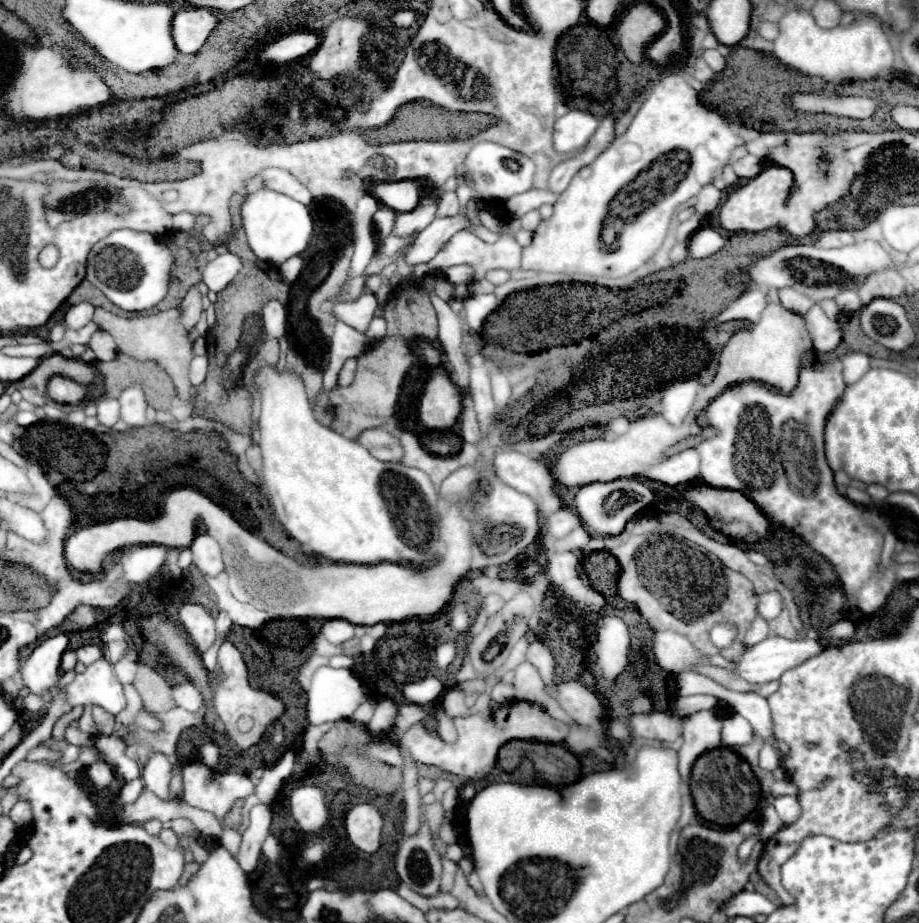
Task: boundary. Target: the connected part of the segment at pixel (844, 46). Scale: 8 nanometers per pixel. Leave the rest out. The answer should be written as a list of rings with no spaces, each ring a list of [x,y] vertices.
[[[790,10],[778,24],[780,36],[774,40],[774,56],[788,68],[806,76],[818,76],[830,84],[878,78],[890,70],[890,60],[894,60],[894,50],[890,56],[888,36],[872,16],[854,20],[850,26],[824,30],[816,26],[810,12]]]

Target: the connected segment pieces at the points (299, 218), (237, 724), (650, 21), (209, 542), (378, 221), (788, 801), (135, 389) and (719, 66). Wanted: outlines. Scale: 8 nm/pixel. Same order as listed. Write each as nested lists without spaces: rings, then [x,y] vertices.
[[[260,188],[258,192],[246,194],[240,216],[242,216],[242,228],[246,232],[252,252],[260,260],[270,262],[270,264],[280,264],[280,262],[304,252],[310,242],[312,230],[314,230],[310,210],[304,204],[300,204],[280,192],[274,192],[270,188]]]
[[[232,642],[222,644],[222,648],[218,652],[218,666],[222,670],[222,676],[218,678],[218,684],[216,684],[214,708],[216,708],[218,716],[222,718],[222,722],[226,724],[226,732],[228,732],[230,740],[234,742],[236,754],[240,754],[242,750],[254,746],[262,738],[266,728],[284,714],[284,702],[266,690],[258,690],[258,688],[250,686],[248,668],[242,658],[242,652]]]
[[[638,2],[622,14],[614,30],[624,56],[632,64],[642,64],[644,48],[664,30],[664,14],[658,8],[652,8],[652,4]]]
[[[208,534],[196,536],[194,542],[190,544],[190,550],[194,554],[194,566],[198,566],[198,570],[202,574],[218,576],[220,572],[224,572],[222,550],[212,536],[208,536]]]
[[[380,208],[380,210],[374,214],[374,230],[376,230],[376,236],[378,236],[378,238],[386,238],[386,236],[390,234],[394,216],[396,216],[396,212],[394,212],[392,208]]]
[[[778,796],[774,798],[774,810],[778,812],[784,824],[792,824],[800,816],[800,804],[796,796]]]
[[[132,384],[128,386],[122,394],[120,394],[120,418],[124,424],[128,424],[130,428],[140,428],[146,426],[146,408],[148,408],[148,400],[144,396],[144,388],[142,384]]]
[[[706,50],[706,52],[704,52],[704,60],[706,60],[706,64],[708,64],[714,72],[722,72],[722,70],[726,68],[726,60],[724,60],[724,56],[722,56],[718,50]]]

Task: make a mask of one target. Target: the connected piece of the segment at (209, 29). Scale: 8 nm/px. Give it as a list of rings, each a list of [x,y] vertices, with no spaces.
[[[184,8],[172,18],[172,38],[180,52],[198,52],[218,28],[218,18],[206,8]]]

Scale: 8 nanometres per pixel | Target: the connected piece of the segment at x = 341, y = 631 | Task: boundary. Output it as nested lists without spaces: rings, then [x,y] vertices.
[[[326,620],[320,632],[328,642],[344,644],[354,636],[354,624],[348,624],[346,620]]]

